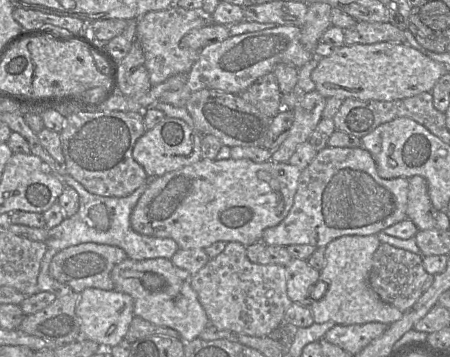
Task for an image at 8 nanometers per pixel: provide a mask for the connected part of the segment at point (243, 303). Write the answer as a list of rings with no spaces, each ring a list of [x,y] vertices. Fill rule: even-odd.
[[[228,242],[223,252],[221,252],[215,258],[209,259],[205,266],[203,266],[196,274],[192,275],[191,287],[197,294],[197,298],[206,312],[206,315],[209,319],[209,325],[213,325],[219,329],[228,330],[233,333],[245,334],[248,336],[265,337],[272,334],[284,324],[285,312],[292,304],[292,301],[287,295],[285,267],[281,265],[261,265],[252,263],[246,255],[246,247],[238,242]]]

